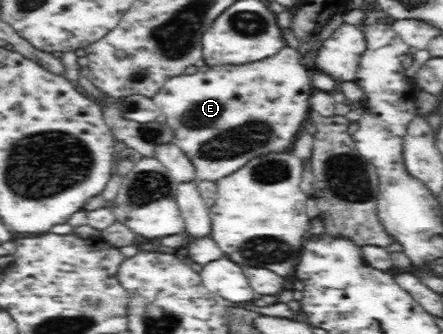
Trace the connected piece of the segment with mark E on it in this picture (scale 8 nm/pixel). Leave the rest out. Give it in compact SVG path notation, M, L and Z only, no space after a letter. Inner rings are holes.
M285 46L282 50L278 51L278 54L272 56L272 58L266 58L266 60L260 60L260 62L242 63L240 66L216 66L216 68L202 66L202 68L198 68L196 74L184 74L182 78L176 78L176 76L174 76L169 78L170 82L166 80L166 84L162 86L162 90L158 90L153 96L153 101L161 110L161 114L166 116L167 125L172 129L172 133L174 133L173 143L178 146L182 152L186 153L186 156L192 161L197 181L217 181L219 178L236 172L238 168L242 168L242 166L244 166L248 160L252 160L254 156L268 154L268 152L282 153L284 150L288 150L290 146L293 146L298 132L303 128L302 124L308 120L308 98L310 98L310 94L313 93L311 73L308 73L308 68L302 66L298 60L300 60L300 53L296 52L295 48Z

